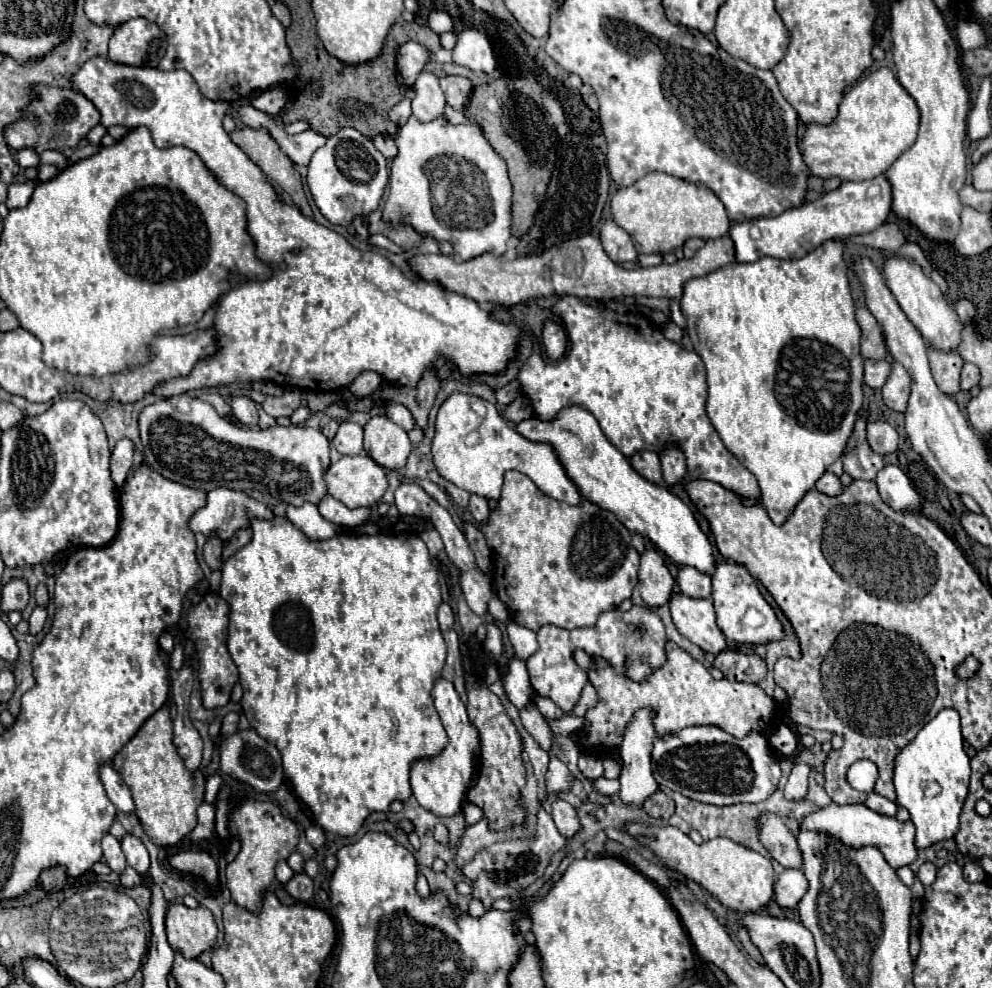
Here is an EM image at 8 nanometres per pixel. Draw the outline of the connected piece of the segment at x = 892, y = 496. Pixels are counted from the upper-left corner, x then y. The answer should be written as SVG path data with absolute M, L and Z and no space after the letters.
M885 465L877 473L877 489L881 499L895 511L913 511L921 505L921 497L915 491L909 477L895 465Z

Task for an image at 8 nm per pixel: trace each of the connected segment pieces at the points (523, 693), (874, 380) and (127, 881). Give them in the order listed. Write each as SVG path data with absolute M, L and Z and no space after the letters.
M511 659L509 669L503 675L503 689L509 697L509 701L517 709L527 709L529 707L529 693L533 693L533 689L531 689L527 667L525 667L523 661Z
M889 357L881 359L881 361L873 361L873 359L865 361L865 383L871 389L883 387L889 373L891 373L891 359Z
M127 867L127 869L121 873L121 885L123 885L123 887L137 887L137 885L141 885L141 883L143 883L143 877L141 877L135 869Z

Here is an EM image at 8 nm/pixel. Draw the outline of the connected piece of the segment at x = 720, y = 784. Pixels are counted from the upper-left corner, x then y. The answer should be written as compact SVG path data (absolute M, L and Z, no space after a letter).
M713 725L685 727L677 733L657 737L651 755L651 769L661 787L717 807L761 803L773 795L781 779L781 769L771 757L767 737L761 733L749 733L743 739L735 739Z

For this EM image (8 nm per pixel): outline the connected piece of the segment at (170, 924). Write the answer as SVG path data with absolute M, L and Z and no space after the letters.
M173 903L165 917L167 939L173 949L179 949L187 959L209 951L217 939L217 923L207 907L189 909L183 903Z

